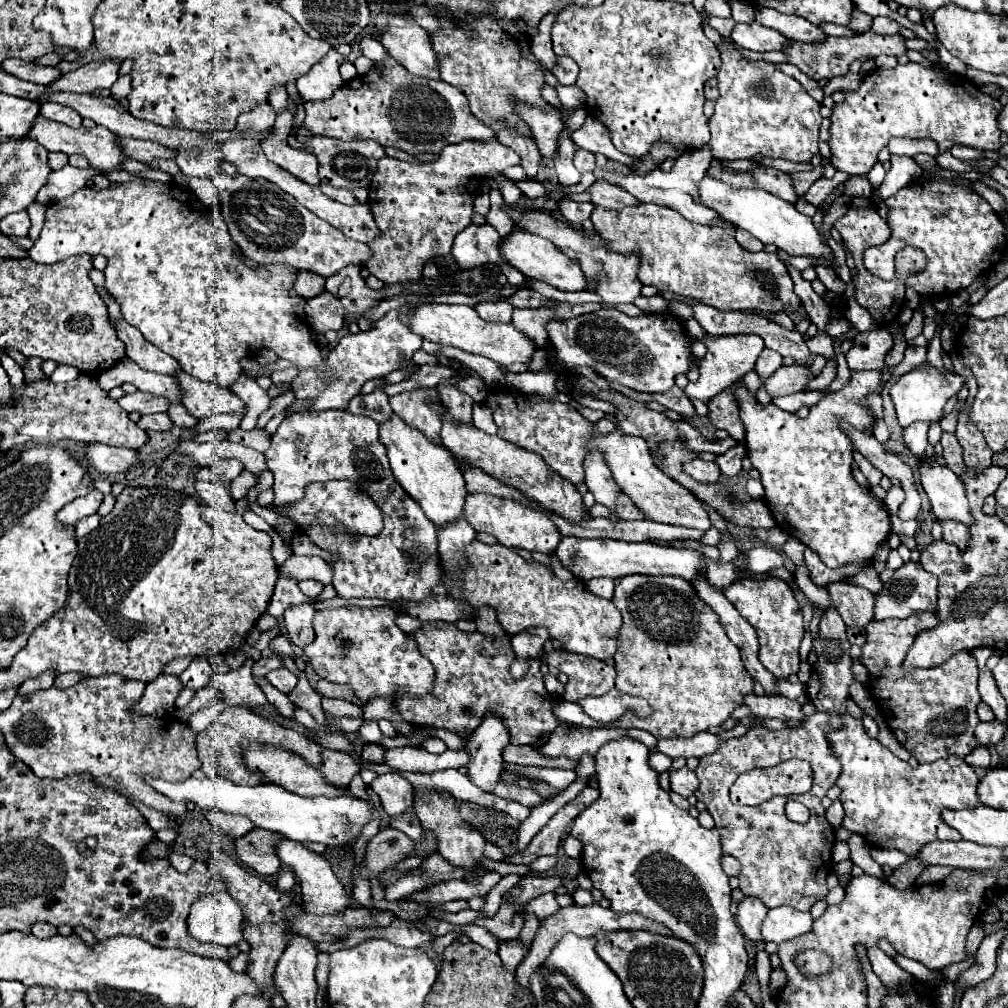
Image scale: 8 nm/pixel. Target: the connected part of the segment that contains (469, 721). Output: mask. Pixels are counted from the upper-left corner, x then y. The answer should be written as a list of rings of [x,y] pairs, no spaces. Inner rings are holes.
[[[426,623],[418,631],[410,633],[416,641],[420,653],[434,665],[434,691],[428,695],[408,695],[398,691],[394,703],[400,715],[418,727],[446,729],[456,735],[464,731],[474,733],[474,729],[484,721],[484,717],[496,715],[504,721],[512,745],[544,745],[548,737],[564,725],[554,715],[556,699],[546,693],[540,673],[540,663],[534,661],[522,679],[510,675],[510,665],[516,653],[512,651],[510,637],[494,639],[482,633],[464,633],[452,623]]]

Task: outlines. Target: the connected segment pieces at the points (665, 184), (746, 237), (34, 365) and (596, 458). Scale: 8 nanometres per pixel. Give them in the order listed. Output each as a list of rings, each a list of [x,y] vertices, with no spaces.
[[[706,143],[702,149],[696,151],[686,151],[680,155],[680,159],[676,159],[674,167],[664,173],[664,171],[652,171],[652,175],[632,175],[632,173],[620,173],[620,171],[604,171],[604,179],[608,179],[610,183],[616,183],[620,187],[626,187],[628,193],[632,193],[636,199],[640,199],[642,203],[654,203],[654,205],[662,205],[662,207],[670,207],[674,211],[678,211],[680,215],[684,215],[686,219],[690,219],[692,223],[700,223],[700,225],[708,225],[708,227],[728,227],[730,221],[720,217],[714,209],[706,207],[700,201],[700,189],[698,183],[700,179],[706,175],[706,169],[712,163],[712,153],[710,153],[710,145]]]
[[[736,229],[736,241],[738,241],[738,245],[740,245],[742,249],[746,249],[746,251],[752,251],[752,253],[764,251],[764,245],[762,245],[754,235],[746,233],[744,229]]]
[[[28,357],[26,365],[22,367],[22,371],[24,371],[24,377],[28,381],[36,381],[36,379],[44,377],[44,373],[42,373],[42,361],[38,361],[36,357]]]
[[[596,449],[590,451],[584,459],[584,471],[586,471],[586,485],[588,491],[596,497],[598,503],[616,509],[616,499],[620,495],[620,487],[612,479],[612,473],[604,461],[604,455]]]

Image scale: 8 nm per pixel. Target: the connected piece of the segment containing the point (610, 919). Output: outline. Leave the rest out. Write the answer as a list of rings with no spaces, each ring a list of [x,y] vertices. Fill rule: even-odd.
[[[570,905],[570,907],[562,907],[558,909],[550,919],[544,919],[542,927],[538,929],[532,947],[528,951],[528,955],[524,957],[524,961],[516,967],[514,973],[514,981],[518,987],[530,989],[530,975],[548,959],[552,947],[562,939],[564,933],[574,933],[578,937],[592,937],[598,931],[620,931],[620,929],[646,929],[652,933],[664,933],[664,935],[672,935],[670,931],[664,931],[662,927],[658,927],[658,923],[648,923],[648,919],[644,919],[642,915],[636,913],[628,913],[628,915],[616,915],[612,909],[604,909],[602,905],[588,905],[588,907],[580,907],[580,905]]]

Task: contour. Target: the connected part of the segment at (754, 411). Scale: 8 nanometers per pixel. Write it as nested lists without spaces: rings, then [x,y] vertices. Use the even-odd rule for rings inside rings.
[[[854,371],[850,383],[844,389],[840,389],[832,395],[826,395],[818,405],[810,407],[810,415],[806,419],[800,419],[794,413],[782,411],[774,403],[760,405],[756,401],[756,397],[746,389],[742,379],[738,379],[734,383],[734,387],[736,387],[734,399],[740,407],[740,419],[746,429],[748,457],[752,461],[752,467],[760,471],[760,481],[766,489],[764,501],[770,507],[774,519],[778,521],[776,525],[786,535],[800,539],[806,547],[816,551],[818,557],[822,559],[822,563],[828,565],[830,569],[838,569],[848,563],[860,565],[860,563],[872,561],[874,551],[884,541],[888,541],[888,537],[892,533],[890,531],[890,515],[884,507],[884,501],[880,501],[870,489],[860,487],[856,483],[856,479],[852,477],[850,465],[852,465],[854,447],[852,447],[850,439],[840,431],[838,421],[844,419],[862,431],[868,431],[868,433],[872,431],[874,415],[868,407],[862,407],[860,401],[870,391],[880,389],[880,371]]]

